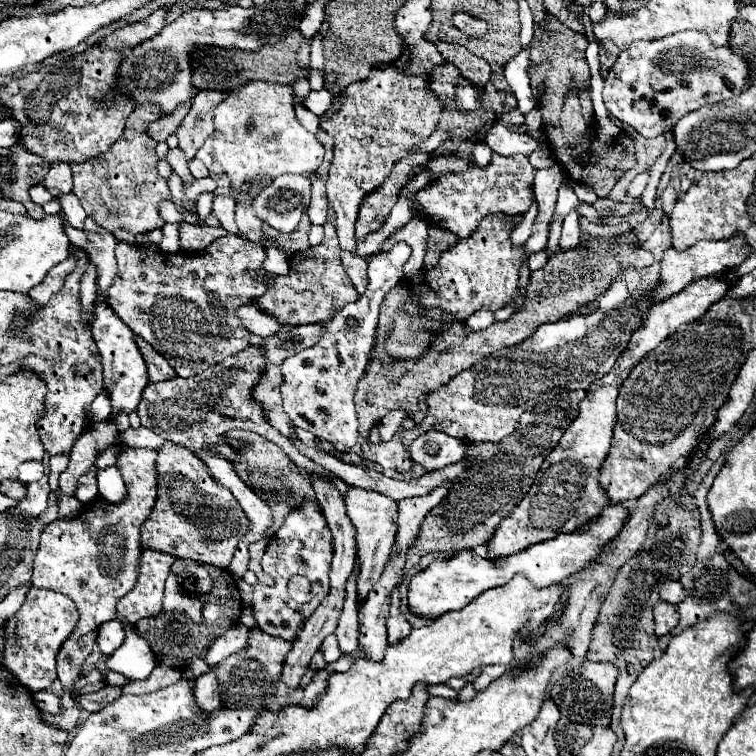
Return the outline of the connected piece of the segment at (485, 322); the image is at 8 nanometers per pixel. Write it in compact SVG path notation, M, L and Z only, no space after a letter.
M479 309L479 311L475 311L475 315L471 315L471 319L467 319L467 331L487 329L491 323L495 323L495 313Z

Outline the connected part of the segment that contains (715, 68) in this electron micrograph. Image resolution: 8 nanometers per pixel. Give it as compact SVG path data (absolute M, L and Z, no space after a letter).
M683 31L655 41L635 41L607 71L603 101L607 111L643 137L657 137L683 115L737 97L747 89L747 63L729 47L713 47L707 35Z

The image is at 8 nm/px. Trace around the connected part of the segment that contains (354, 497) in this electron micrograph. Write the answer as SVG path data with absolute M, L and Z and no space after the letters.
M349 487L345 493L347 513L351 521L357 527L357 555L361 559L361 573L357 577L357 599L367 599L371 587L379 581L379 575L383 573L383 567L387 565L393 537L397 531L397 505L387 495L379 495L377 491L361 489L361 487Z

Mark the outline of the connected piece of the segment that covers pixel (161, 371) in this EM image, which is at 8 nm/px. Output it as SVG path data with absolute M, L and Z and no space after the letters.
M135 337L135 339L137 339L137 345L139 345L139 349L141 349L143 357L145 357L151 383L159 383L159 381L167 381L167 379L177 377L175 369L167 363L167 359L163 359L163 355L159 355L149 343L143 343L141 337Z

